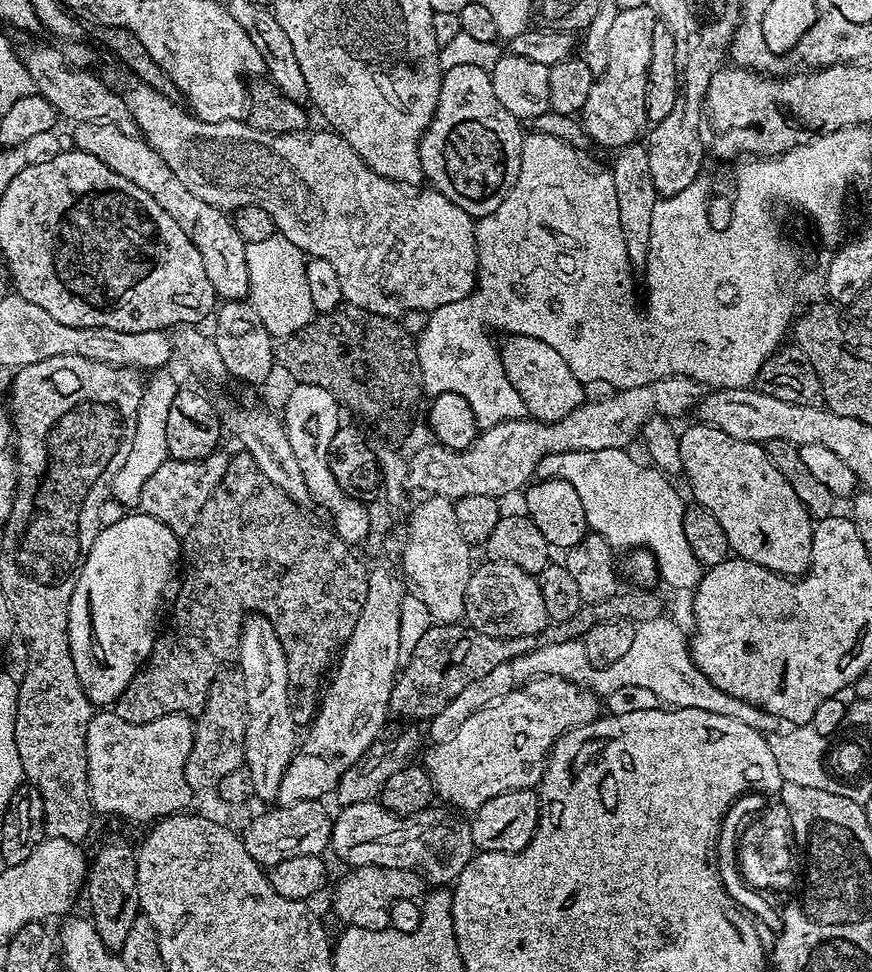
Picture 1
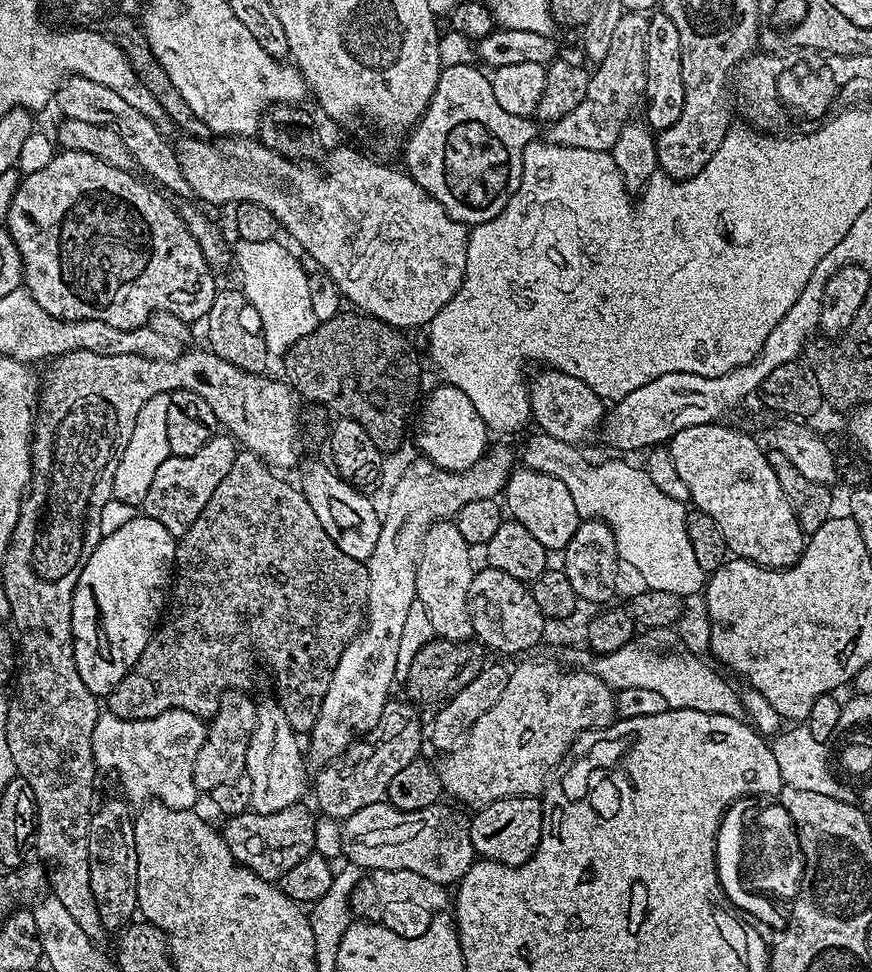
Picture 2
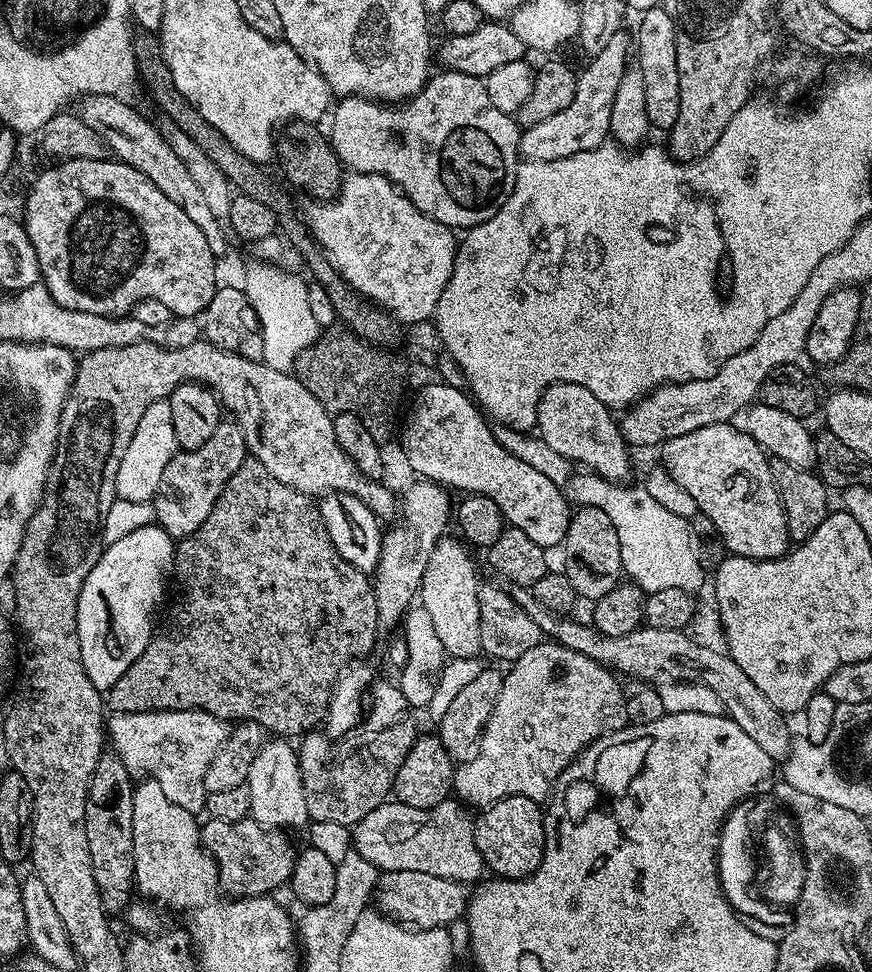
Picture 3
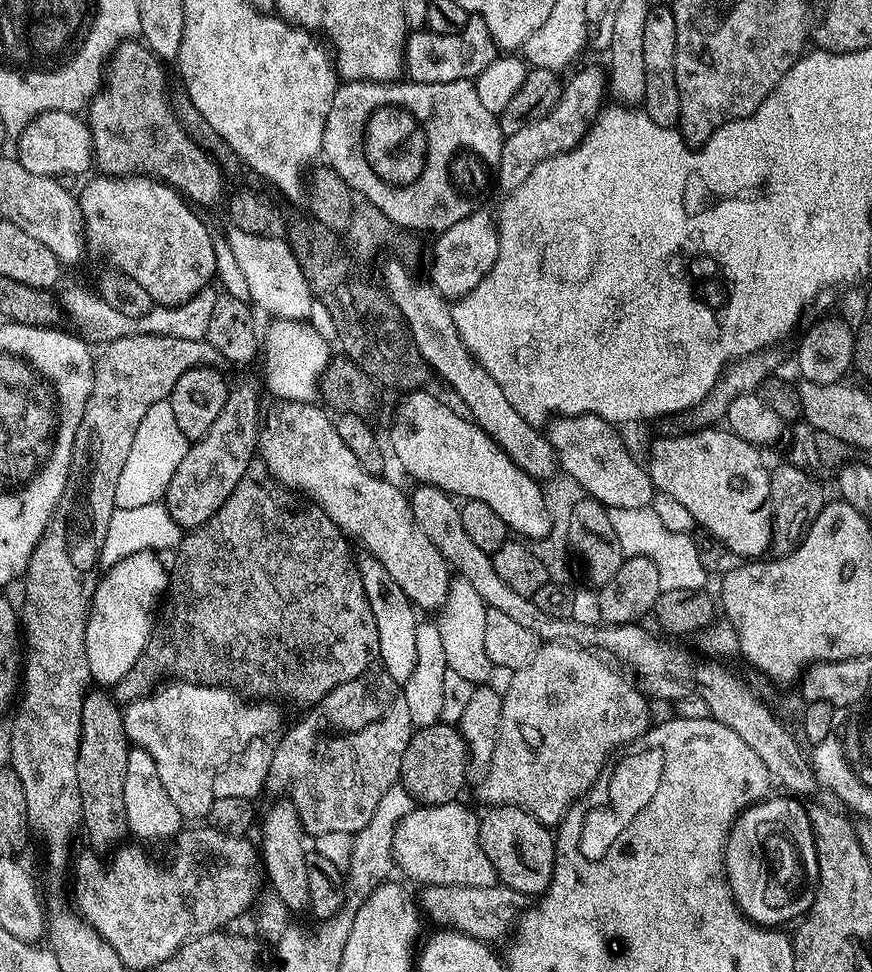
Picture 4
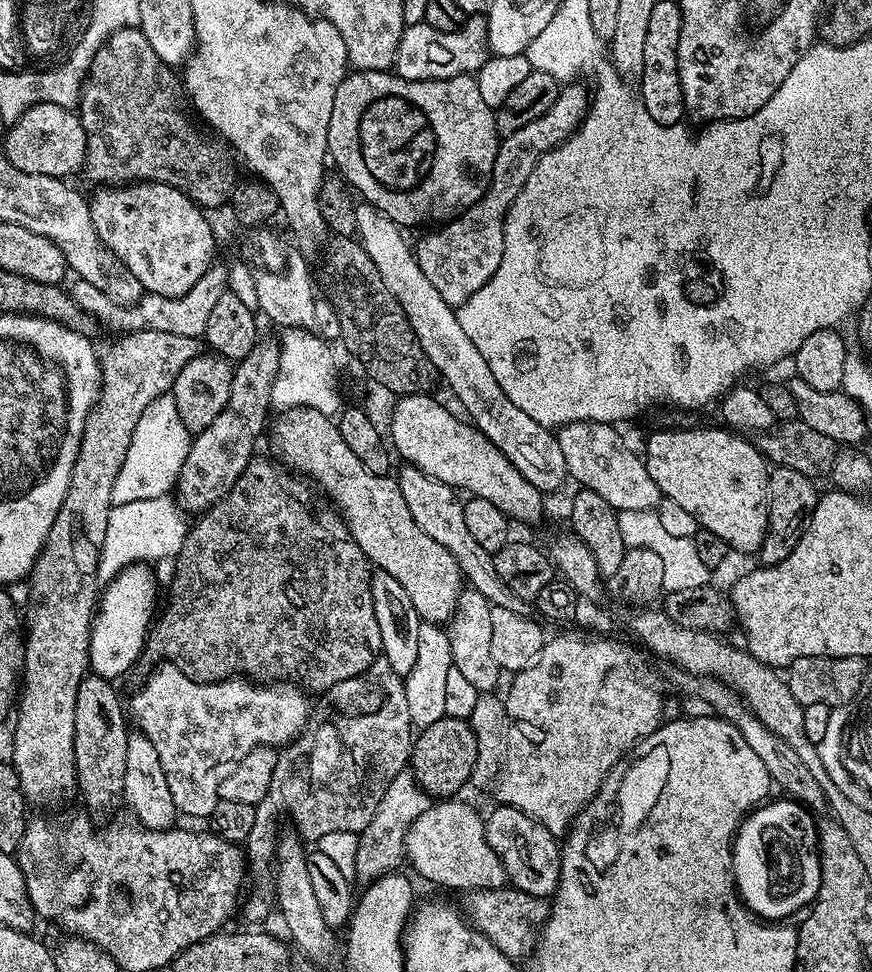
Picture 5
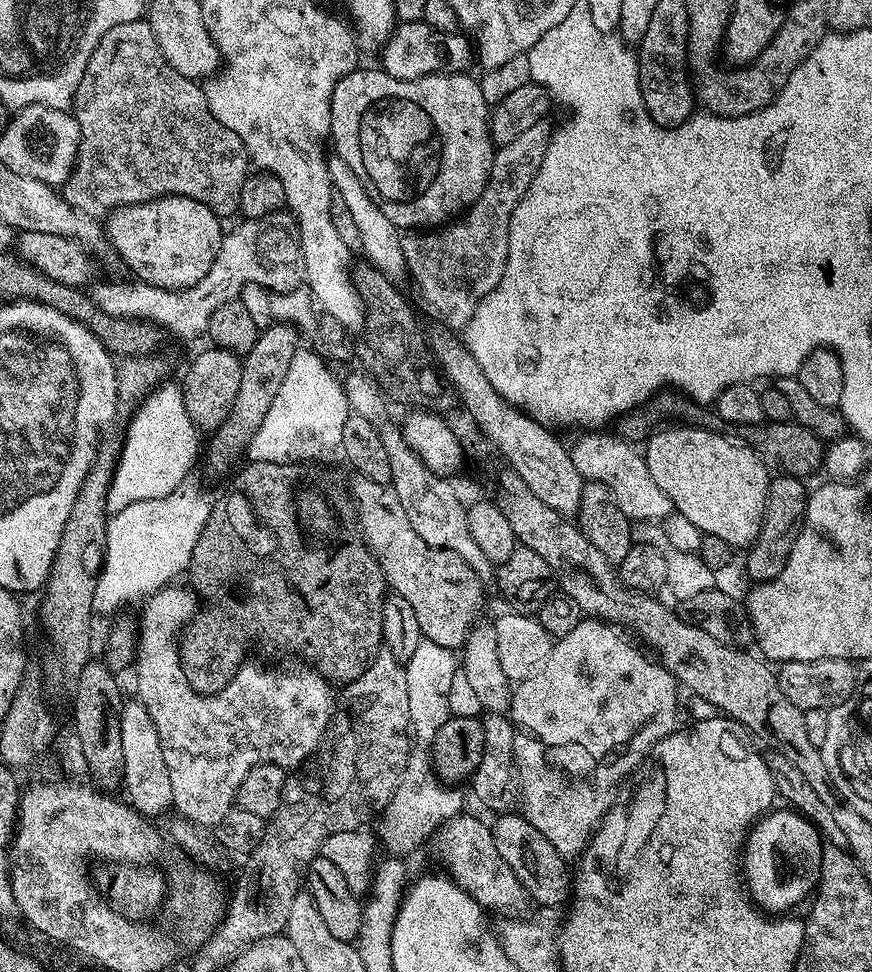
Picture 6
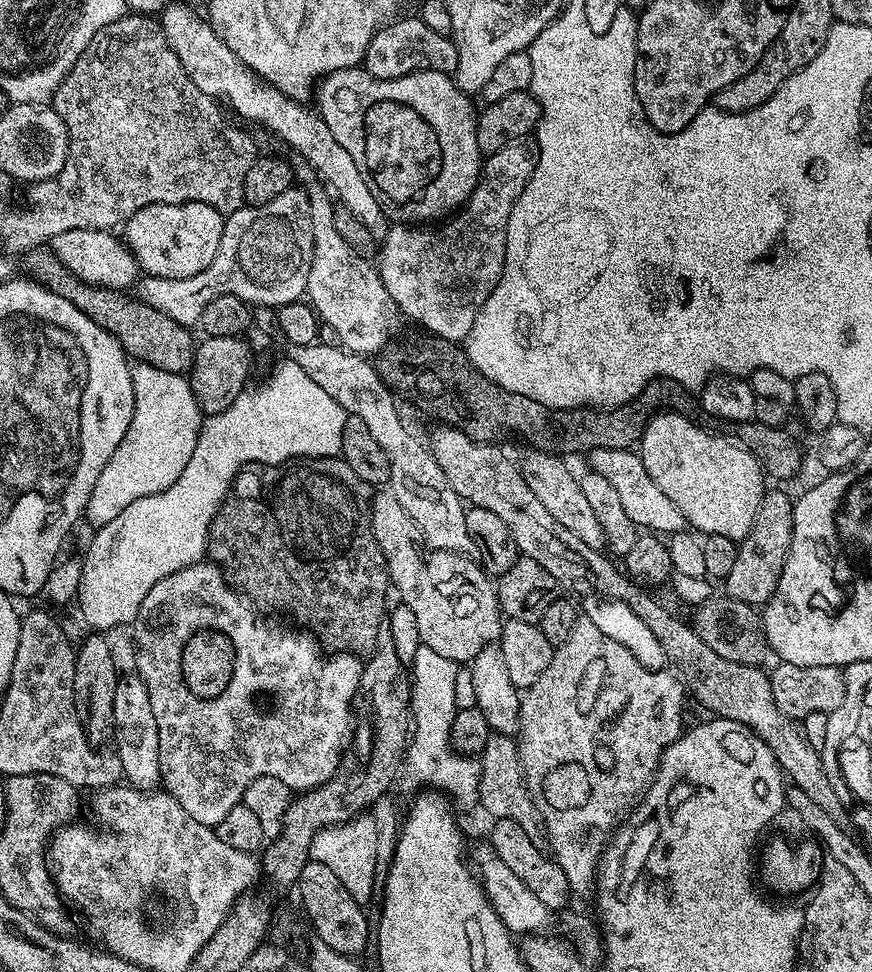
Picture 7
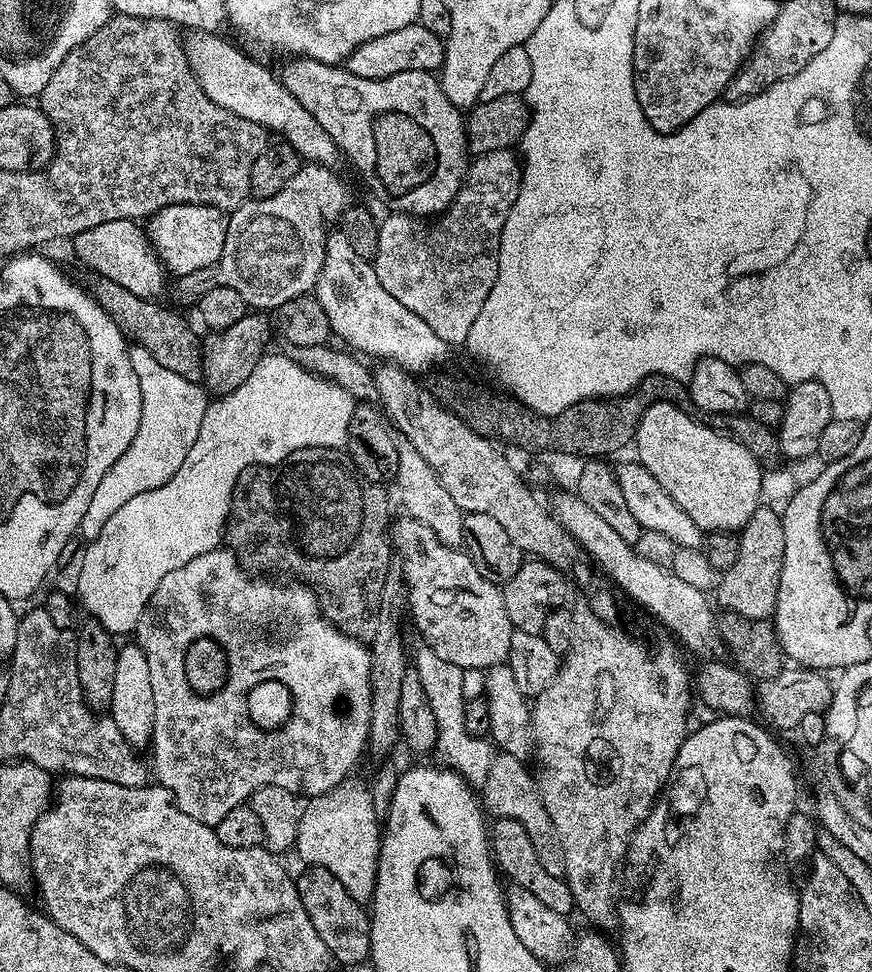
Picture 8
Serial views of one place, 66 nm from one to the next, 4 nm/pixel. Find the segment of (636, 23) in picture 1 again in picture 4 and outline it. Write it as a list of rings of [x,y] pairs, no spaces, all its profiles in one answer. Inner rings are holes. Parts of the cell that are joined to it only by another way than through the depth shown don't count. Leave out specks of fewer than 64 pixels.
[[[603,67],[584,68],[572,77],[567,77],[564,92],[554,110],[550,110],[550,114],[538,118],[534,123],[522,126],[522,130],[505,139],[498,169],[498,184],[504,187],[503,191],[510,193],[522,186],[530,170],[546,162],[551,156],[561,156],[571,148],[580,147],[605,107],[604,96],[606,100],[606,72]]]

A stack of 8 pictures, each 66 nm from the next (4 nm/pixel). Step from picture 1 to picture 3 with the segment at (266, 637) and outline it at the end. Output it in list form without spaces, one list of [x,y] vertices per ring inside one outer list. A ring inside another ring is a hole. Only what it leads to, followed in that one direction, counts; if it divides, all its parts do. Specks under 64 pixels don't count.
[[[268,738],[261,743],[254,762],[250,764],[248,789],[250,790],[251,819],[257,820],[263,828],[273,830],[303,829],[309,823],[306,810],[306,794],[302,790],[300,758],[287,739]],[[272,739],[272,740],[268,740]]]

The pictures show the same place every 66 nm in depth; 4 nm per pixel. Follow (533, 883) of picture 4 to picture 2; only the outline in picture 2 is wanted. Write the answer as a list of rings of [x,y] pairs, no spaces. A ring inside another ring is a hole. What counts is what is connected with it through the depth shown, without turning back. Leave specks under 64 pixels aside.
[[[507,796],[475,809],[469,826],[470,842],[474,842],[477,857],[506,866],[518,866],[532,857],[540,841],[542,804],[535,796]]]

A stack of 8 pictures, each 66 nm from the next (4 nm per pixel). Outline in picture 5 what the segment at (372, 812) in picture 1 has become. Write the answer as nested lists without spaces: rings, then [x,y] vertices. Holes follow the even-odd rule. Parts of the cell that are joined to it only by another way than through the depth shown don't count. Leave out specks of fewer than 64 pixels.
[[[447,798],[432,805],[408,828],[404,838],[406,860],[424,880],[457,888],[460,894],[505,887],[508,875],[490,844],[486,842],[483,815],[460,798]]]

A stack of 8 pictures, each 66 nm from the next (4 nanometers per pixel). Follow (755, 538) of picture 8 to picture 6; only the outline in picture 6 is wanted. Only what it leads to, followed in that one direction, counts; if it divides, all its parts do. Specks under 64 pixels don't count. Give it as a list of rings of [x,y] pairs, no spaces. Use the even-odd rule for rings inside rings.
[[[776,474],[768,481],[768,497],[764,507],[764,521],[760,527],[758,538],[747,549],[748,576],[752,582],[772,580],[782,574],[782,566],[790,558],[790,550],[794,550],[794,542],[798,538],[800,528],[804,525],[804,514],[808,510],[809,489],[804,489],[805,481],[798,476]]]

